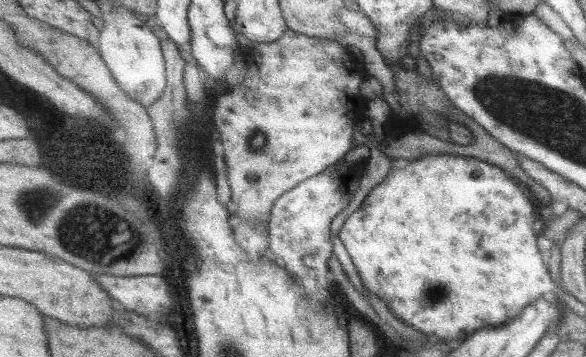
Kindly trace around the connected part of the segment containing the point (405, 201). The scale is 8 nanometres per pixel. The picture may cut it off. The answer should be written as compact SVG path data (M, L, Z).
M431 153L414 162L405 162L394 168L391 175L378 185L365 200L365 203L348 220L340 233L353 262L363 279L364 286L373 294L391 306L391 310L407 322L415 330L422 331L425 335L433 335L437 340L460 339L466 340L475 335L479 330L505 326L512 322L532 302L542 297L555 295L558 291L557 284L549 277L547 265L541 259L537 249L537 235L533 231L533 205L523 195L523 190L515 181L511 181L502 169L483 159L463 155L433 155Z

